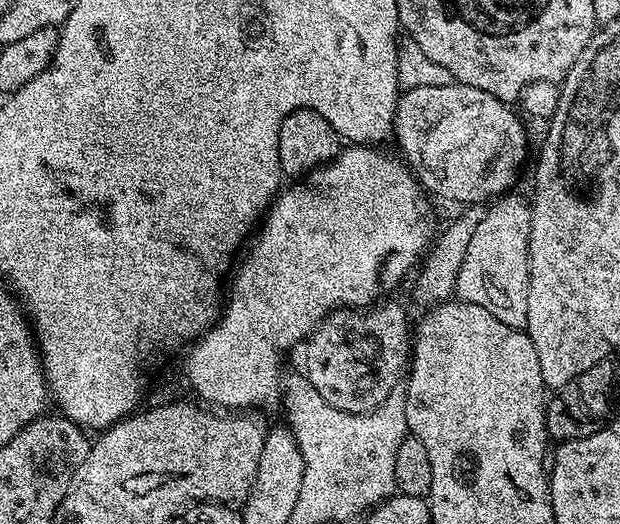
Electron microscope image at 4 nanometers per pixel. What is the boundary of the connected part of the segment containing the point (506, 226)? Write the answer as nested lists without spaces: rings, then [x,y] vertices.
[[[514,194],[495,199],[486,208],[483,220],[473,231],[472,242],[460,266],[457,299],[484,306],[500,322],[525,329],[528,318],[530,285],[530,204],[517,200]]]

